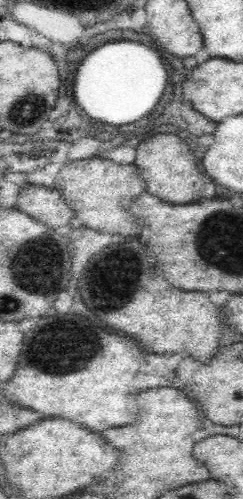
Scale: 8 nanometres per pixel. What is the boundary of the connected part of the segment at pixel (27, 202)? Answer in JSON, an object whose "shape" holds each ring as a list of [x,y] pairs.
{"shape":[[[26,183],[21,187],[16,206],[50,229],[73,223],[74,212],[56,188]]]}

